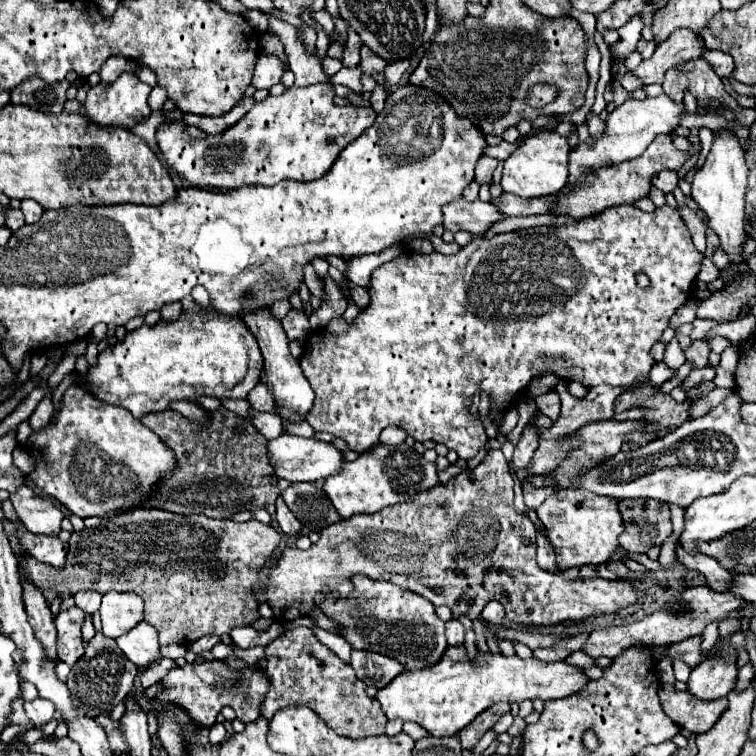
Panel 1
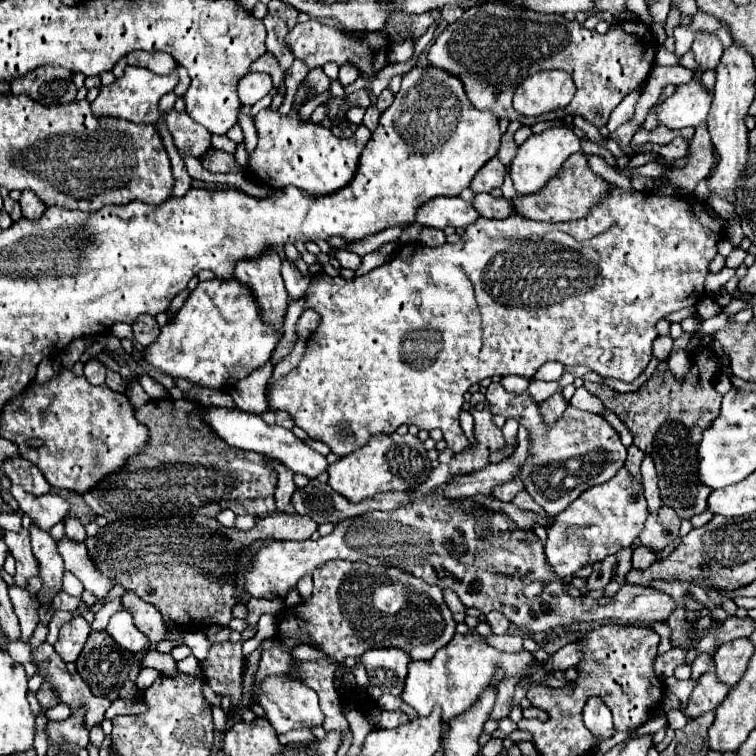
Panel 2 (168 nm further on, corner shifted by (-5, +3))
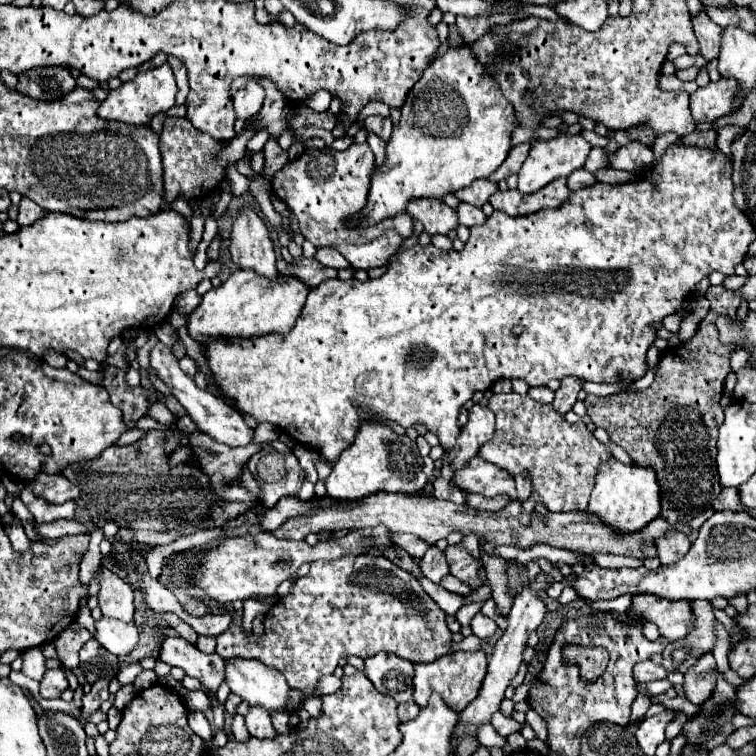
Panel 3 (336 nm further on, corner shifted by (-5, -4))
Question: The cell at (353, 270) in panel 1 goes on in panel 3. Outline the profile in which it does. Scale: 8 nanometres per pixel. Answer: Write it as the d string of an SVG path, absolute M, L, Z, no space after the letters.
M323 247L317 249L317 261L321 261L325 267L333 267L333 269L349 269L351 265L347 263L347 259L343 259L343 255L339 255L339 251Z

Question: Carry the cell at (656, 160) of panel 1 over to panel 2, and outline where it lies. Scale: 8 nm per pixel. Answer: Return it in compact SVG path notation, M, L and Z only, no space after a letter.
M583 154L571 156L567 164L559 170L559 176L551 180L543 192L535 192L535 196L517 196L511 198L511 206L515 212L529 220L539 220L539 222L569 222L569 220L579 220L591 212L591 208L605 200L605 196L611 192L613 186L609 186L601 176L593 174L591 168L587 166L587 160Z

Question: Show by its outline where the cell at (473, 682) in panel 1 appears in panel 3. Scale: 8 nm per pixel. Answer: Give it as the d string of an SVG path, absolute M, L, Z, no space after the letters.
M457 651L443 655L443 659L437 659L433 663L419 663L415 665L415 677L413 677L413 701L419 707L427 707L429 697L433 693L439 693L443 701L455 713L459 713L479 693L485 673L487 673L487 655L483 651Z

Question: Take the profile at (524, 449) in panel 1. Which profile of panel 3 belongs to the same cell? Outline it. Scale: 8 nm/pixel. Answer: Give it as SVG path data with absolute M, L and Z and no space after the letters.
M567 377L561 381L561 387L555 391L555 399L553 399L553 407L559 415L565 415L567 411L573 409L575 401L577 401L577 393L581 391L581 383L577 377Z

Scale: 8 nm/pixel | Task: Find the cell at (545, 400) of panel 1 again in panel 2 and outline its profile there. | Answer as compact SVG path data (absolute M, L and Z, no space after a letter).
M531 380L529 384L529 394L537 400L543 402L547 400L551 394L555 394L559 390L559 382L539 382L539 380Z

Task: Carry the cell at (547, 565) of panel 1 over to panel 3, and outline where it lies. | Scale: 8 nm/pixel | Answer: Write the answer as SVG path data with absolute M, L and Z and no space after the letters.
M523 473L523 475L515 477L515 485L517 485L517 499L519 499L521 503L523 503L523 501L527 501L527 499L529 499L529 495L531 495L531 483L529 483L527 475Z

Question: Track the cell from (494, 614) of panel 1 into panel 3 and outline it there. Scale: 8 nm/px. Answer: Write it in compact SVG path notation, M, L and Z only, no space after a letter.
M477 613L475 617L473 617L473 621L471 621L471 629L473 629L473 633L477 635L477 637L481 637L481 639L489 639L491 635L495 635L497 633L497 623L493 621L493 619L489 619L489 617L485 617L483 613Z

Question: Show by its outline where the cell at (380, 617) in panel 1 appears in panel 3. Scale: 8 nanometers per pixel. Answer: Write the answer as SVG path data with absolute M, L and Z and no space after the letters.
M345 555L335 561L315 561L311 563L309 575L297 579L293 585L293 595L279 599L271 611L265 615L265 635L261 641L255 637L247 639L241 629L241 611L235 611L235 625L217 637L217 653L229 653L229 657L243 659L259 659L267 667L281 671L287 677L291 687L299 687L299 691L307 693L305 707L307 711L319 719L323 715L321 695L313 695L315 685L321 677L331 675L341 657L373 657L379 651L395 653L411 663L431 663L451 651L453 633L447 627L445 611L423 591L421 583L405 569L397 567L385 557L369 557L369 555Z

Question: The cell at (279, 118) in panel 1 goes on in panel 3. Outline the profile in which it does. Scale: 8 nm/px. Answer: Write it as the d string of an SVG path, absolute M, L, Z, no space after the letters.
M353 143L345 151L305 149L299 157L287 161L271 179L275 195L285 201L297 215L301 233L315 247L335 247L355 269L383 267L391 255L397 253L403 239L413 233L413 219L403 213L395 219L385 219L379 227L367 227L367 231L351 231L343 227L349 215L361 211L367 203L369 175L375 169L375 157L367 143Z

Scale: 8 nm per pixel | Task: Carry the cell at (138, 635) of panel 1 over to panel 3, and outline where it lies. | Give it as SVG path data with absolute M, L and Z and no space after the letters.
M101 617L97 621L97 633L95 639L113 655L123 657L129 655L135 645L139 643L139 631L135 623L123 623L119 619Z

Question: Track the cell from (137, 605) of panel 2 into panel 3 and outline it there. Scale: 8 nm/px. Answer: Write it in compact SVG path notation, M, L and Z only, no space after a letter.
M165 637L159 649L159 661L181 667L189 677L199 679L213 691L225 679L225 659L219 653L203 653L185 639Z

